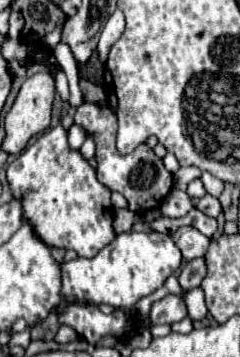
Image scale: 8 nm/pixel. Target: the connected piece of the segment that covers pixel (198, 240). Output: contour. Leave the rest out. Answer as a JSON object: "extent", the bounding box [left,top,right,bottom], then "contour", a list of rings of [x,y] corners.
{"extent":[172,226,210,260],"contour":[[[182,226],[182,228],[178,228],[178,230],[172,234],[172,238],[174,238],[174,244],[180,248],[184,260],[202,258],[202,256],[208,252],[210,240],[208,240],[204,234],[200,234],[196,228],[192,228],[192,226]]]}

